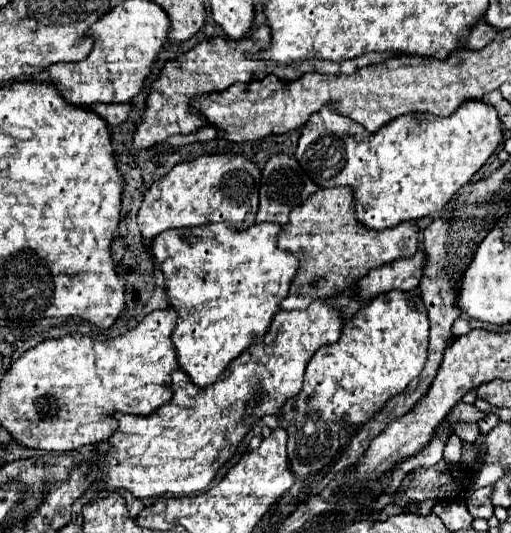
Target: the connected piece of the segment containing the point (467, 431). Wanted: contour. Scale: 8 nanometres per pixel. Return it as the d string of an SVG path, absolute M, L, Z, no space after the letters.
M454 423L454 433L462 439L462 441L474 441L478 439L478 425L476 423Z

